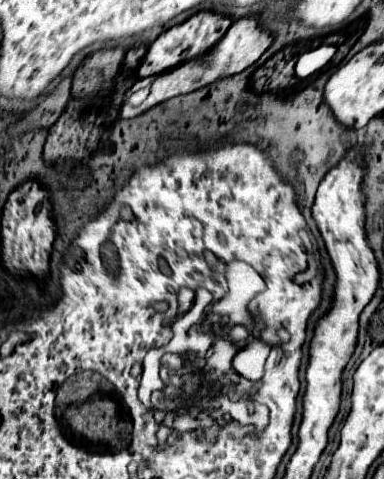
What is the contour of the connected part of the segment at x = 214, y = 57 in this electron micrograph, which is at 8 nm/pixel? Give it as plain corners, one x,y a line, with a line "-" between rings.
243,17
239,21
235,21
229,31
227,31
227,37
223,37
211,51
207,57
201,57
201,59
195,59
195,61
187,61
171,71
165,71
161,75
155,75
151,79
151,93
149,97
139,105
139,107
131,107
127,103
129,95
137,89
141,89
143,85
149,85
149,81
145,79
139,79
123,97
123,103
121,103
121,109
119,109
119,119
135,119
139,115
143,115
145,111
149,111
151,107
171,99
171,97
177,97
177,95
183,95
183,93
191,93
191,91
197,91
199,87
205,87
221,77
229,77
229,75
235,75
235,73
241,73
243,69
247,69
249,65
253,65
261,55
263,51
271,45
271,37
259,29
259,23
257,23
257,17

